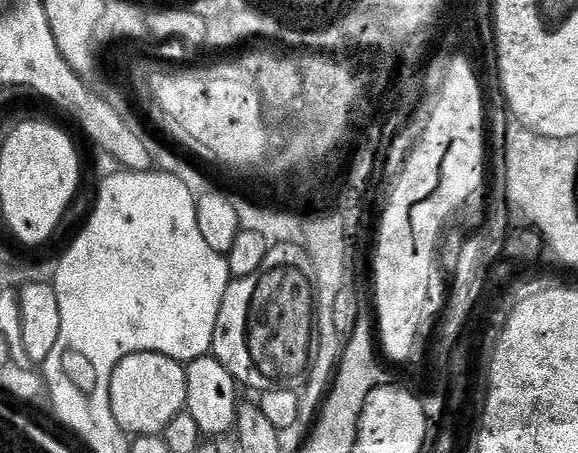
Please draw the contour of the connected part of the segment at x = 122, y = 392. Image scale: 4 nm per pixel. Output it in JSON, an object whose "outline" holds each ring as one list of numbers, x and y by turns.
{"outline":[[136,351,133,355,123,357,111,377,109,392,111,393,111,413,115,413,115,421,124,429,126,435,160,436,171,425,178,413,186,410,187,377,186,364,180,363,159,353]]}

